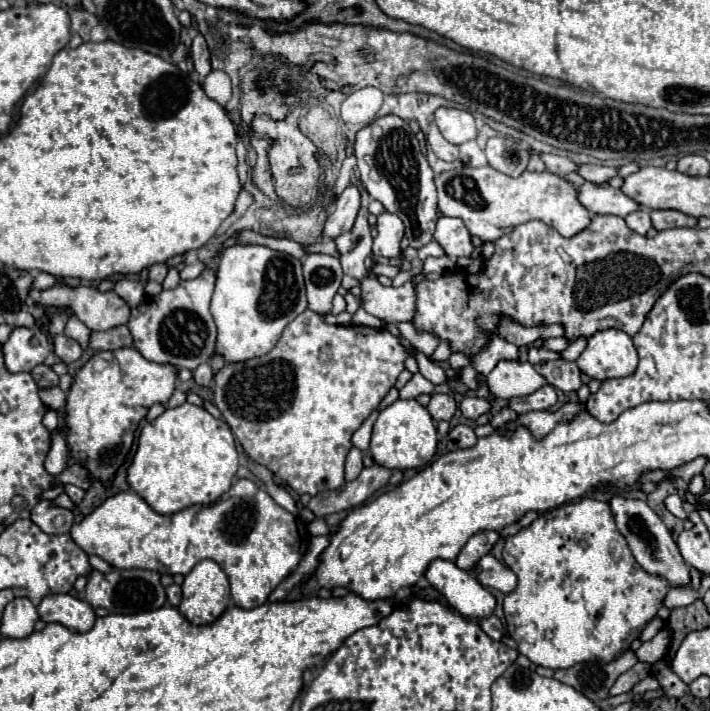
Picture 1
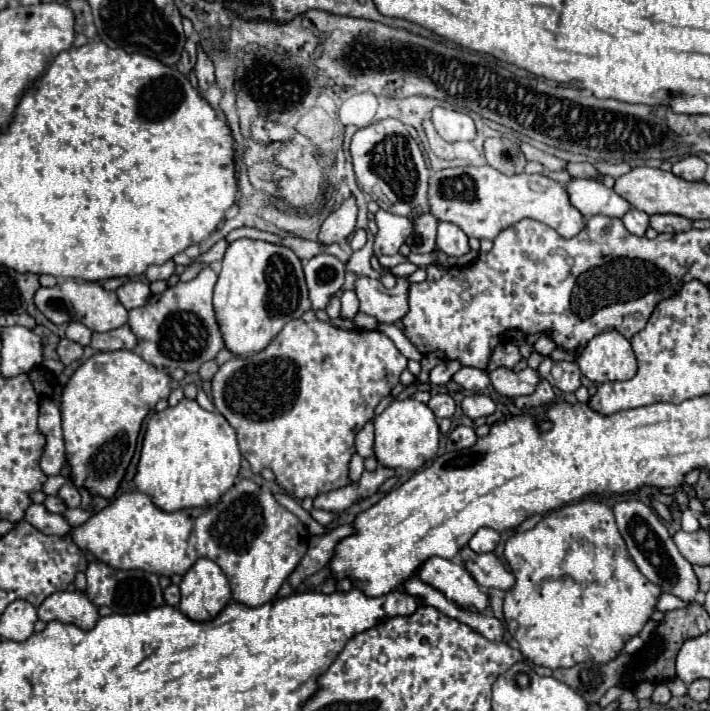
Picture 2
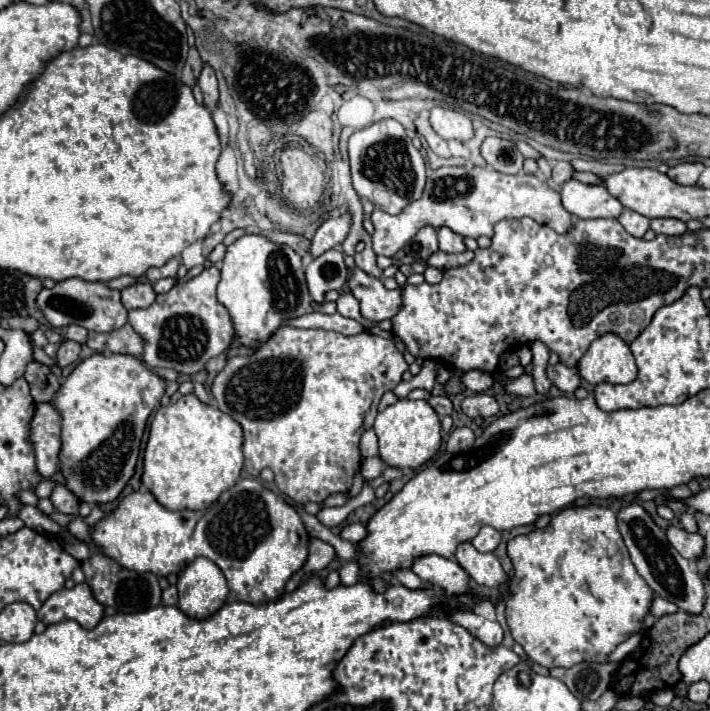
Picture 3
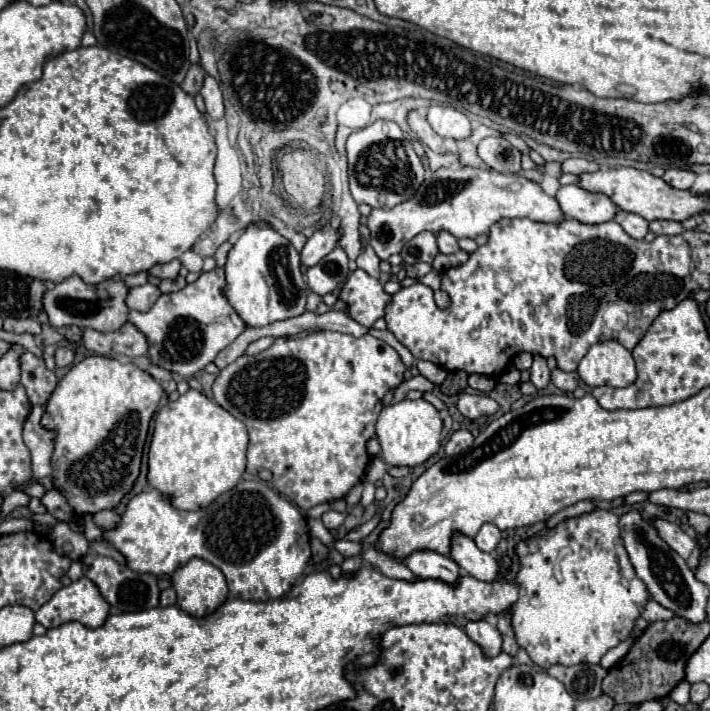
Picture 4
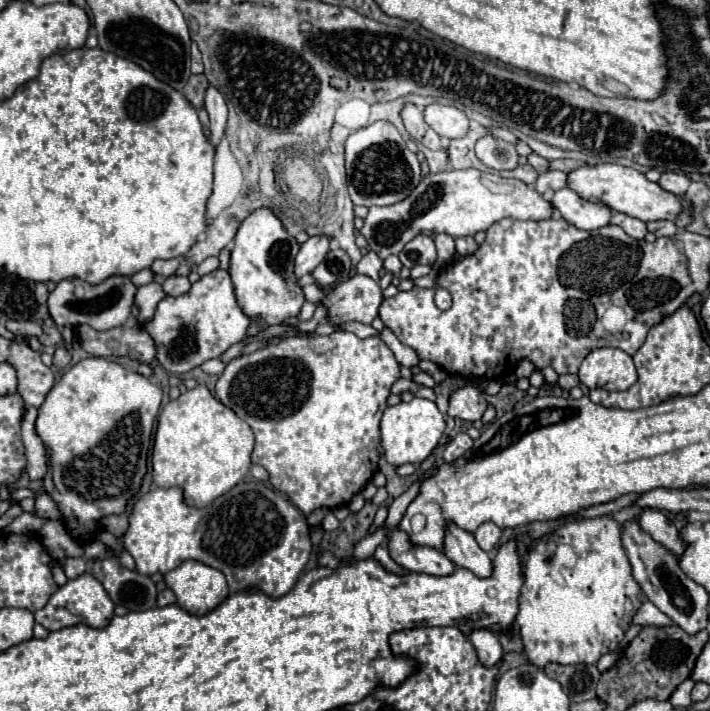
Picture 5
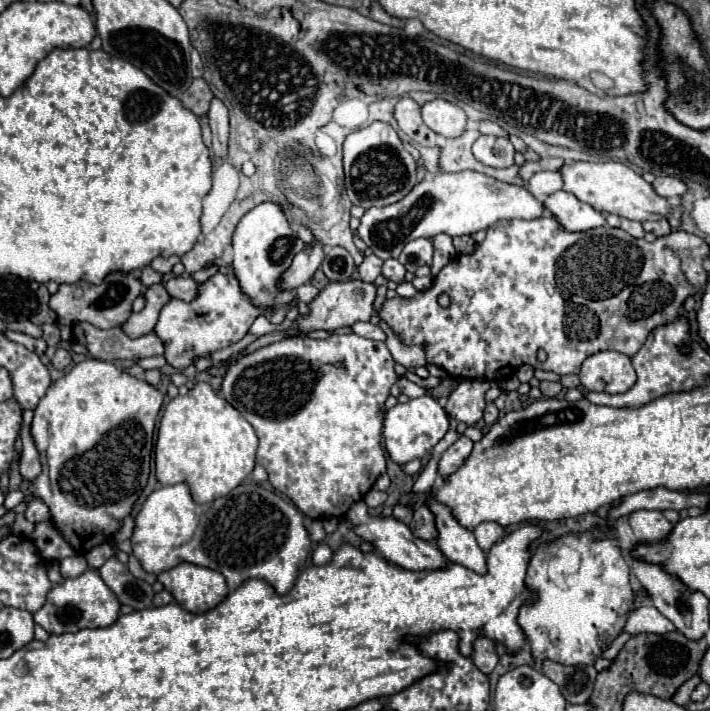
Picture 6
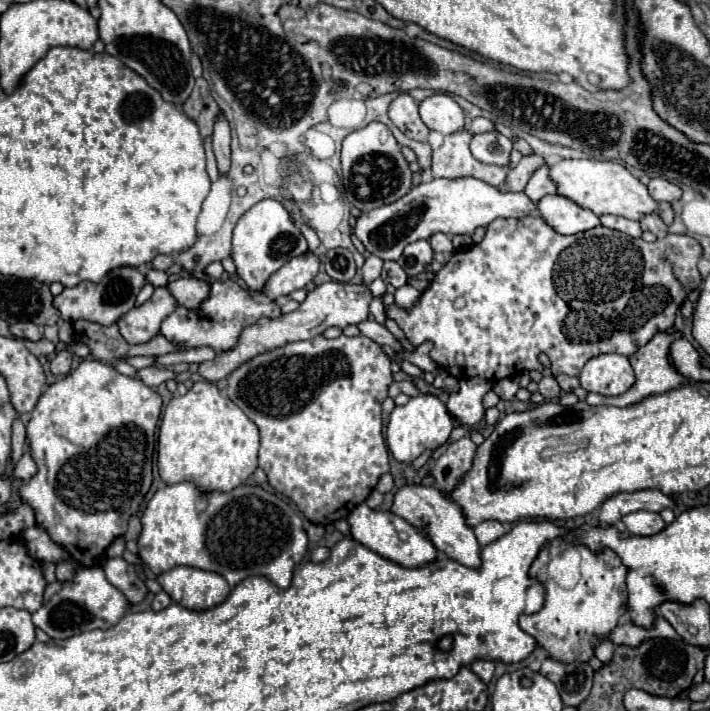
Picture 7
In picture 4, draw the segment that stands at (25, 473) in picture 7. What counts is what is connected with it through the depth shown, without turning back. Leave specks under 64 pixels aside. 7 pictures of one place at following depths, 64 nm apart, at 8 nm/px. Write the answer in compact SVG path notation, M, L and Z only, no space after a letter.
M32 406L30 416L24 424L24 444L30 448L32 452L32 472L36 480L42 480L46 476L50 476L52 466L52 452L54 452L54 430L48 430L40 424L44 416L44 408L42 406Z

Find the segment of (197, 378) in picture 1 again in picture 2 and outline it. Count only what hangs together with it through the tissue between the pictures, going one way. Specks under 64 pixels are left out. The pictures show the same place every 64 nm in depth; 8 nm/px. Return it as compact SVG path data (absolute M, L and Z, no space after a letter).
M210 360L210 362L204 362L204 364L200 366L200 370L198 370L198 376L200 376L200 380L202 380L202 382L210 382L210 380L214 378L216 370L218 370L216 362L214 362L214 360Z

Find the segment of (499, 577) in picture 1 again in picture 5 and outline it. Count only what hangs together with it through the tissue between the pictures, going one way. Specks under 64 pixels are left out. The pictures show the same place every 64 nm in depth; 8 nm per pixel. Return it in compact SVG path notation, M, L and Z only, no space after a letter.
M450 526L444 540L444 554L458 566L474 572L478 578L488 578L492 574L490 554L480 550L474 536L458 526Z

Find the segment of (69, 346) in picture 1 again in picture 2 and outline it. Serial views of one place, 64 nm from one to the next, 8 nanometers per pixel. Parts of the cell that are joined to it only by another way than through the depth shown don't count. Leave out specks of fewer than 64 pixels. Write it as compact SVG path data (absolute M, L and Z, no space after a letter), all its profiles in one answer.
M60 338L56 352L58 352L58 358L68 366L68 364L72 364L74 360L78 360L82 356L82 346L68 340L68 338Z

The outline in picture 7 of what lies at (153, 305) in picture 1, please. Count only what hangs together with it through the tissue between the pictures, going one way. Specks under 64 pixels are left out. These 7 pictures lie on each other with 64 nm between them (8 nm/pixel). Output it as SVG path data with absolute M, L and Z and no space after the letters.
M230 276L226 280L214 280L210 284L210 294L200 304L200 308L190 310L178 304L174 312L162 320L160 334L166 340L178 344L178 350L210 346L220 352L220 350L228 350L238 344L238 336L242 328L256 324L256 320L260 318L276 318L276 316L280 316L280 308L274 302L270 302L268 298L260 298L260 296L254 298L248 290L244 290L238 284L238 280L234 280L234 276Z

